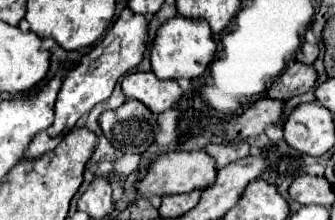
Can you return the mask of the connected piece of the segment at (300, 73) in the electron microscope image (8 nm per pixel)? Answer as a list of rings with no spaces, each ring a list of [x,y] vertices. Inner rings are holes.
[[[290,62],[284,68],[284,72],[280,74],[280,78],[276,78],[276,82],[266,90],[266,98],[288,100],[292,96],[304,94],[304,92],[314,88],[316,78],[318,76],[316,76],[314,66],[300,64],[300,62]]]

